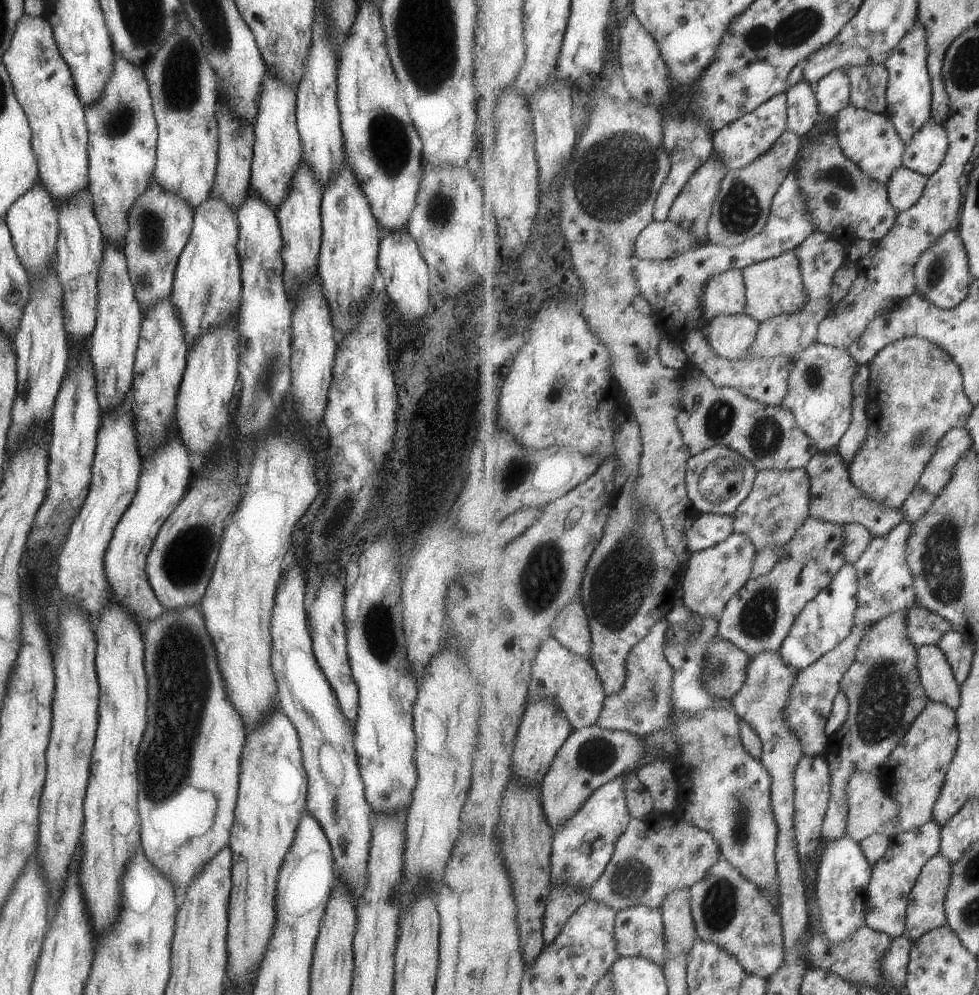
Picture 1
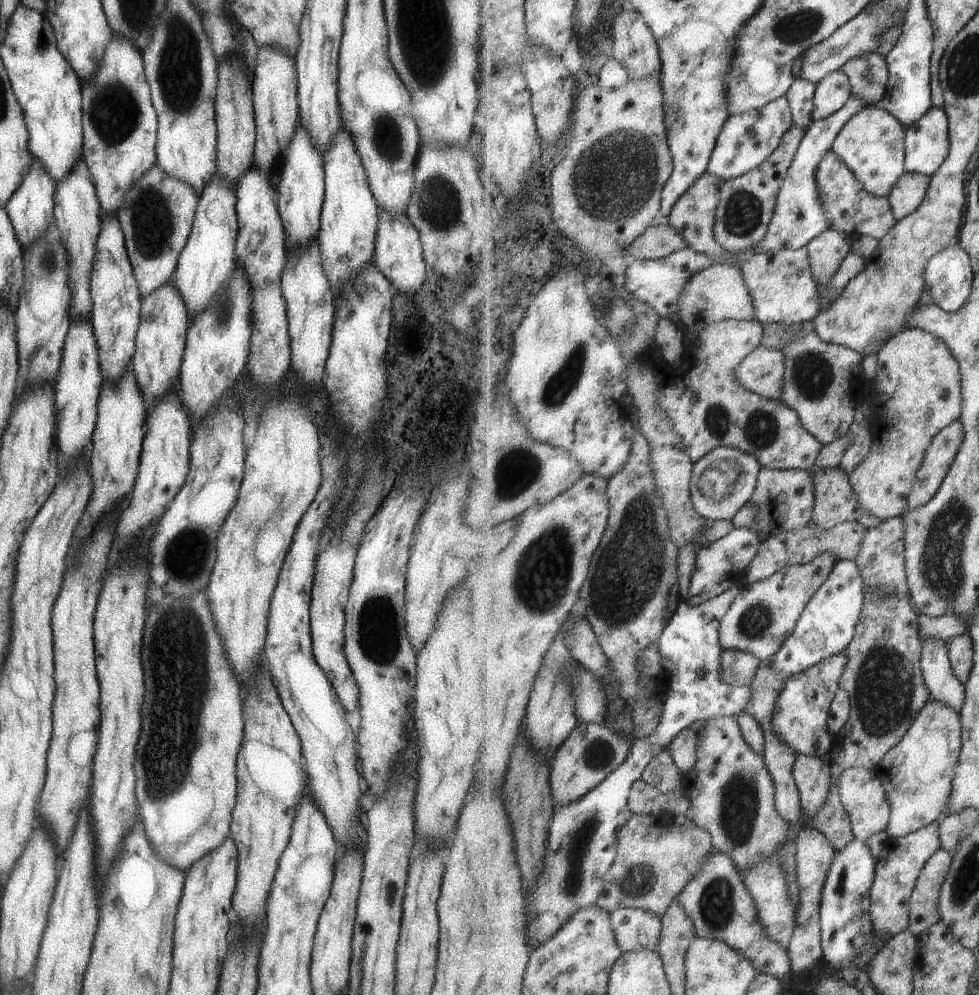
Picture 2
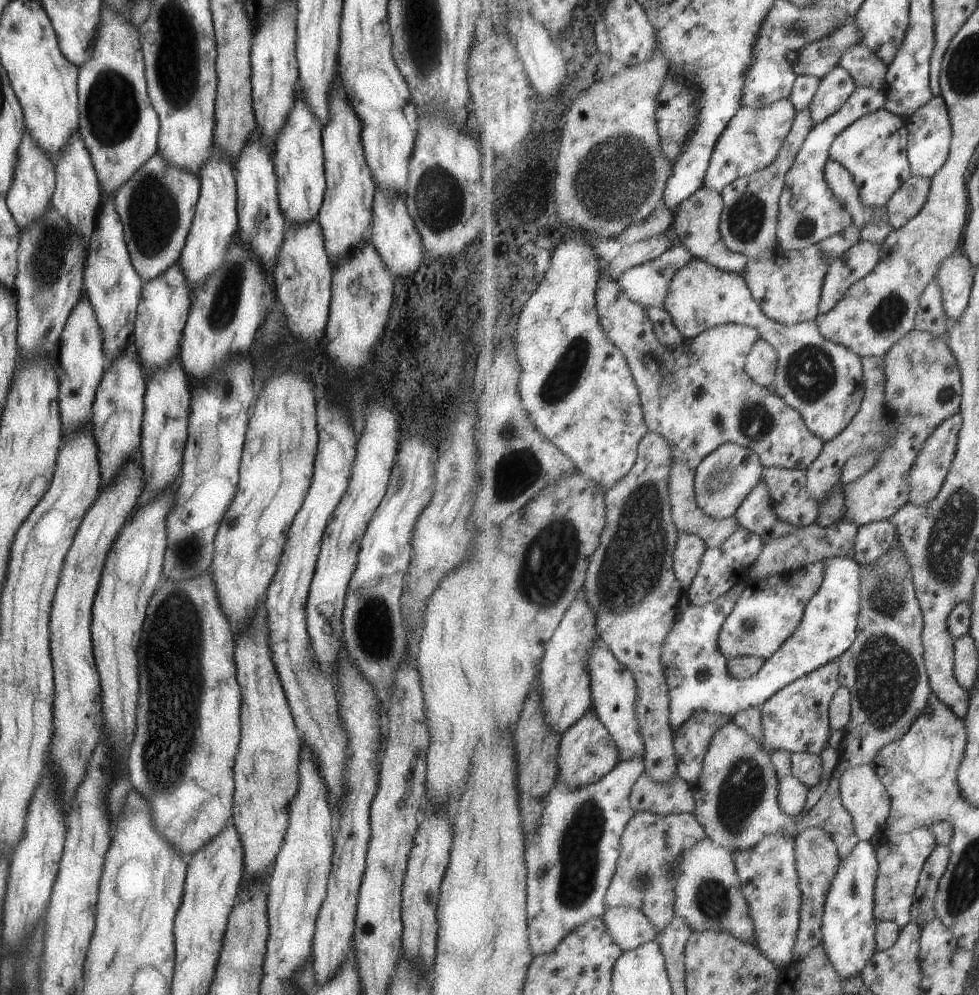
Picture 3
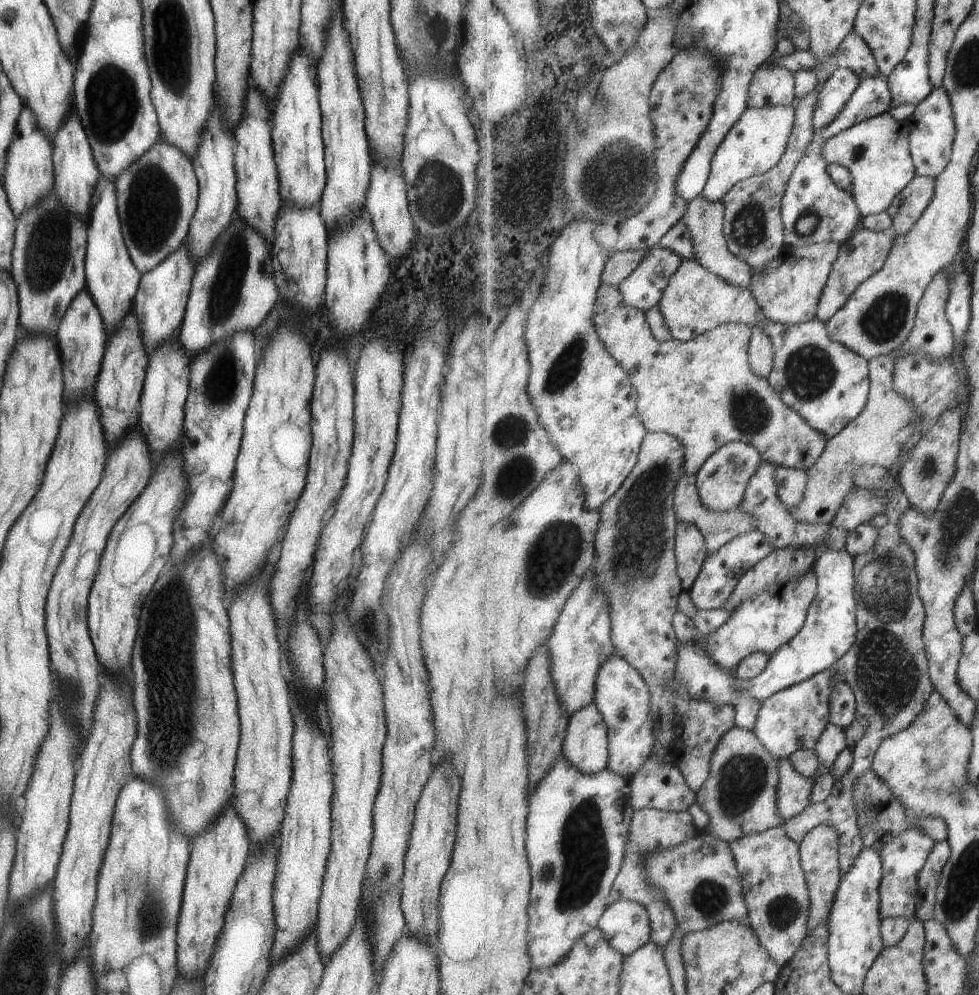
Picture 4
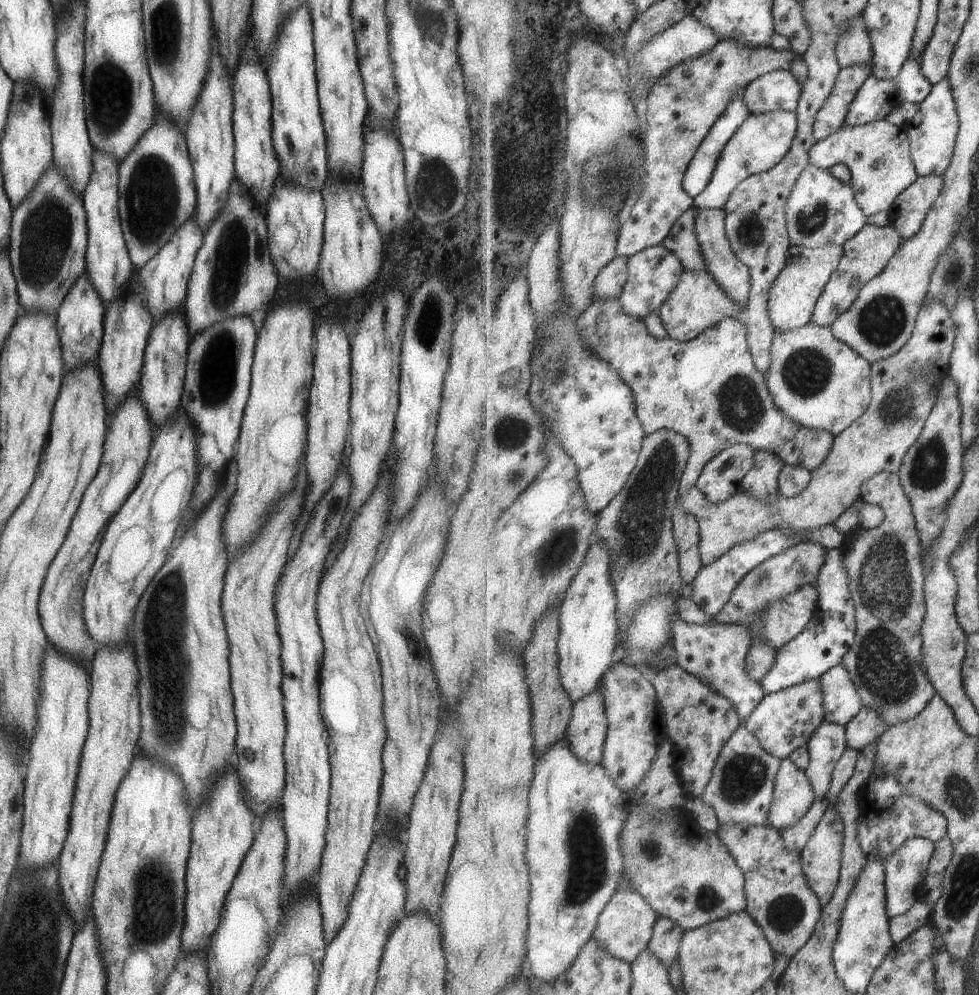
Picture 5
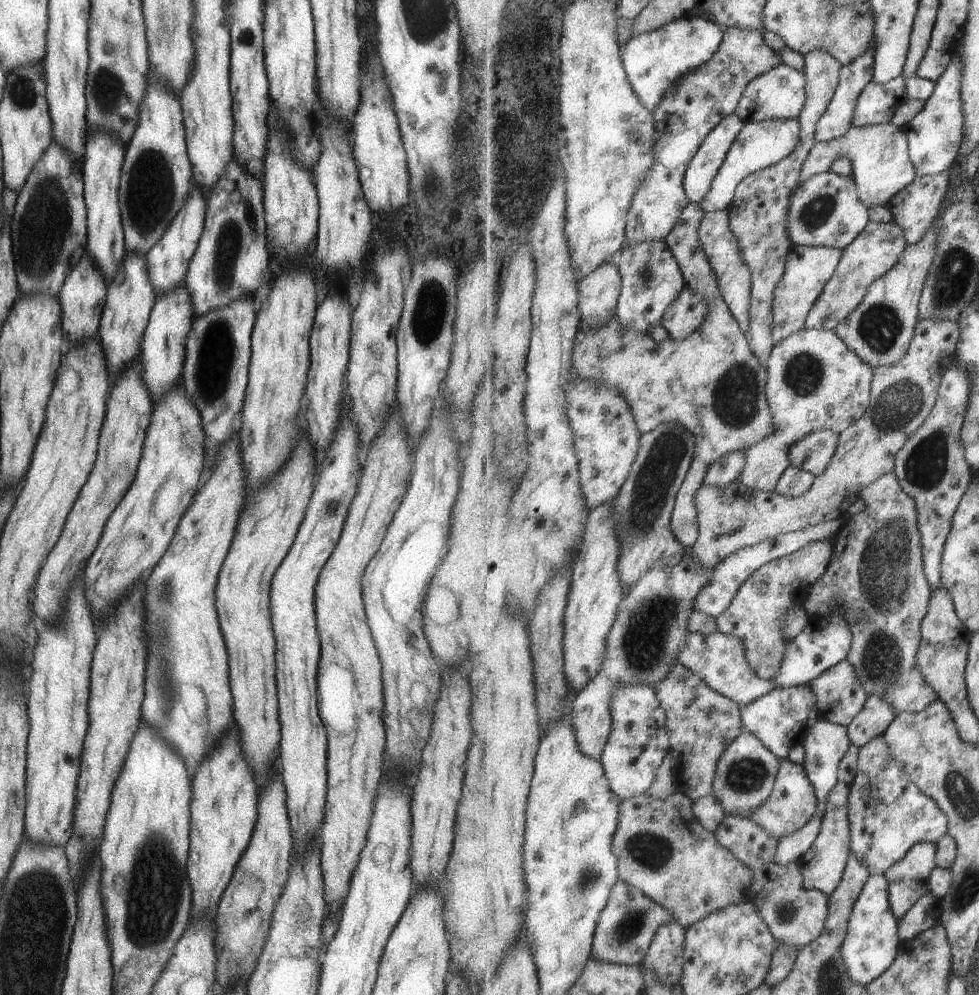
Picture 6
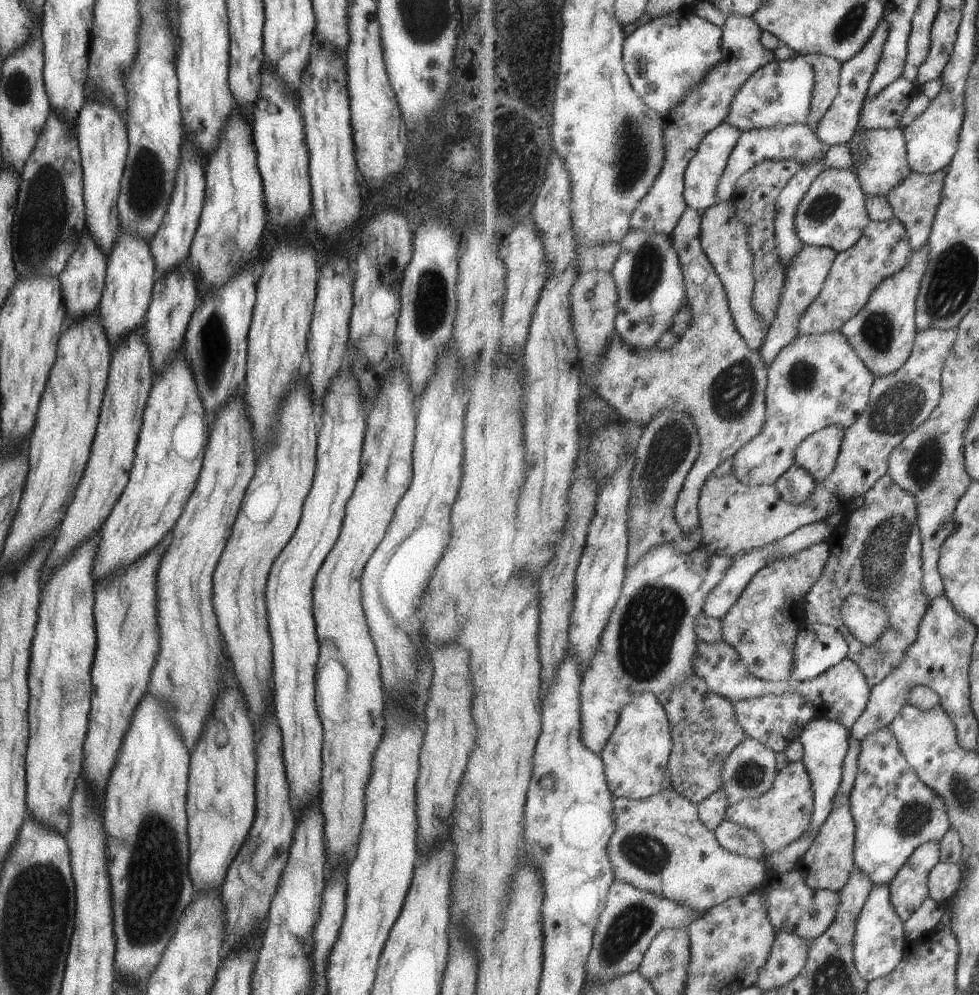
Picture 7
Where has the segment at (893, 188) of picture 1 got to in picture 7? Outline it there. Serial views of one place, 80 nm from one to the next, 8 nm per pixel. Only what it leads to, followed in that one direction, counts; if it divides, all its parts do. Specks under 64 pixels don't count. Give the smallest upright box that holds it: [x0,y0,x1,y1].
[887,169,948,250]

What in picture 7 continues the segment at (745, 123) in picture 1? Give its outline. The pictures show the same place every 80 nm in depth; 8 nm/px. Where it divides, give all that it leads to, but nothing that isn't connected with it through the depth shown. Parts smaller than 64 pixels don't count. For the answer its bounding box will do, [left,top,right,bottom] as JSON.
[715,123,826,205]

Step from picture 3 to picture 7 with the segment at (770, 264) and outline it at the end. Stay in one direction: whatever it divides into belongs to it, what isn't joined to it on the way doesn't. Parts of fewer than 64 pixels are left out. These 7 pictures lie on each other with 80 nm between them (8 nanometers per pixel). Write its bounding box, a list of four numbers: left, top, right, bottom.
[759,245,838,368]

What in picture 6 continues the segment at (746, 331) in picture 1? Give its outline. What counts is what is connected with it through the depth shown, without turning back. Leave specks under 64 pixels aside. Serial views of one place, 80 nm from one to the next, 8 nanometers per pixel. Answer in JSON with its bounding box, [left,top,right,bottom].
[574,203,840,560]

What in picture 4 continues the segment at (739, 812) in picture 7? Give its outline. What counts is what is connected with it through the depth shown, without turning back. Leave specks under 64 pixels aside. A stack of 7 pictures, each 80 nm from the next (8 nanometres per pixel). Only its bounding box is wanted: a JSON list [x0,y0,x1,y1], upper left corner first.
[777,758,814,823]

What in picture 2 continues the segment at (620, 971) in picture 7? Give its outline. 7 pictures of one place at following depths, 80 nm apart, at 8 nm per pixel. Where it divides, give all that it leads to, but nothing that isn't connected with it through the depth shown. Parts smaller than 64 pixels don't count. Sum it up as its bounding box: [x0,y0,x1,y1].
[611,907,662,952]

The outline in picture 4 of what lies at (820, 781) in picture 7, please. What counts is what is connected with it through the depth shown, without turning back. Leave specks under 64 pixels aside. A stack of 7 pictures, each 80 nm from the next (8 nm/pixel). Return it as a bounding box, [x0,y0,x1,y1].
[814,723,848,777]

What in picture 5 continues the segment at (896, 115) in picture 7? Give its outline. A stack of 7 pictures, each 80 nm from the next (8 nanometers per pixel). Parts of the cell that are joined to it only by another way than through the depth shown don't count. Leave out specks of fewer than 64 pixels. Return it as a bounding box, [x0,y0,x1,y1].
[843,75,901,129]

